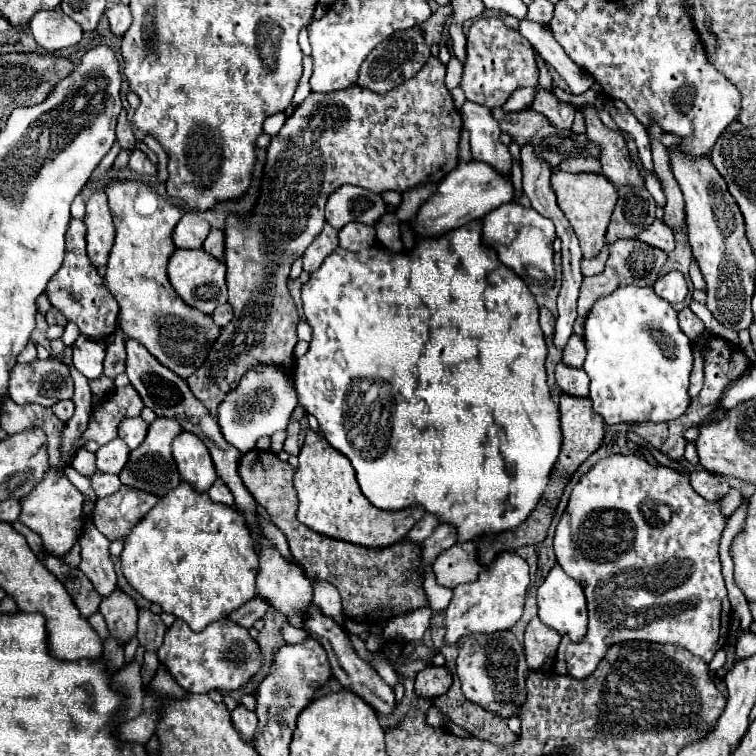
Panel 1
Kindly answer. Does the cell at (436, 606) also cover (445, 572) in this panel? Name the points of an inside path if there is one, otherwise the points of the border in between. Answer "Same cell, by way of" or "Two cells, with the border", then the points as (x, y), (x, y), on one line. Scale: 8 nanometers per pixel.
Two cells, with the border (431, 566), (436, 581), (440, 585), (442, 585), (442, 587), (450, 588), (453, 590)

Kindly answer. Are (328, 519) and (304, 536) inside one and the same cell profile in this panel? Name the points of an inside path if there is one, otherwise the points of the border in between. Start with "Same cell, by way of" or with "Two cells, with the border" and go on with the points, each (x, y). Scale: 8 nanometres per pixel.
Two cells, with the border (293, 478), (293, 486), (298, 498), (296, 515), (300, 523), (307, 525), (318, 533), (322, 533), (322, 535), (332, 537), (332, 539), (375, 548)

